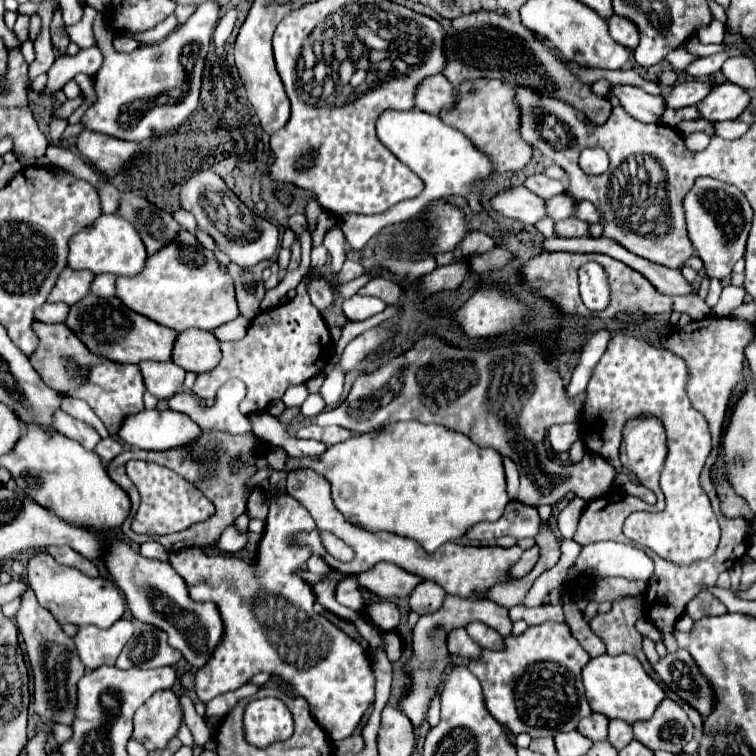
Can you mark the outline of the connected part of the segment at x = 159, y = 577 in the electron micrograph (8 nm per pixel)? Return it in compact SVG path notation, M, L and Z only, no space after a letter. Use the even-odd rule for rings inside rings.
M100 530L96 534L104 538L102 562L118 588L124 592L132 616L144 624L164 630L168 634L168 644L180 650L190 666L204 666L224 632L218 608L212 602L194 602L188 596L186 582L172 566L168 566L168 562L144 558L116 530Z

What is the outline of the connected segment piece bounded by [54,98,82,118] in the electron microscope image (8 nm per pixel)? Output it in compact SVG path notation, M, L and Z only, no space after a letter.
M74 98L74 100L66 100L58 110L54 110L54 114L56 116L60 116L60 118L68 118L78 106L82 104L82 98Z

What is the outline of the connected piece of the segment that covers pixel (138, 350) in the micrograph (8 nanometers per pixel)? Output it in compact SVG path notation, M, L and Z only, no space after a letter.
M90 294L84 302L72 306L66 320L66 326L88 346L88 350L92 350L92 354L122 364L140 364L142 360L168 362L172 358L172 346L178 334L176 330L160 326L154 320L130 310L118 298L112 298L106 306L110 312L108 316L104 316L104 310L100 308L100 298Z

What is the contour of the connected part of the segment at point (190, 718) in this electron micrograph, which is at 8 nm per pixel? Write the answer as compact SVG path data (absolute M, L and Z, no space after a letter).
M186 694L181 695L179 700L182 706L183 718L192 733L194 745L203 747L211 737L207 722L198 716L193 702Z

